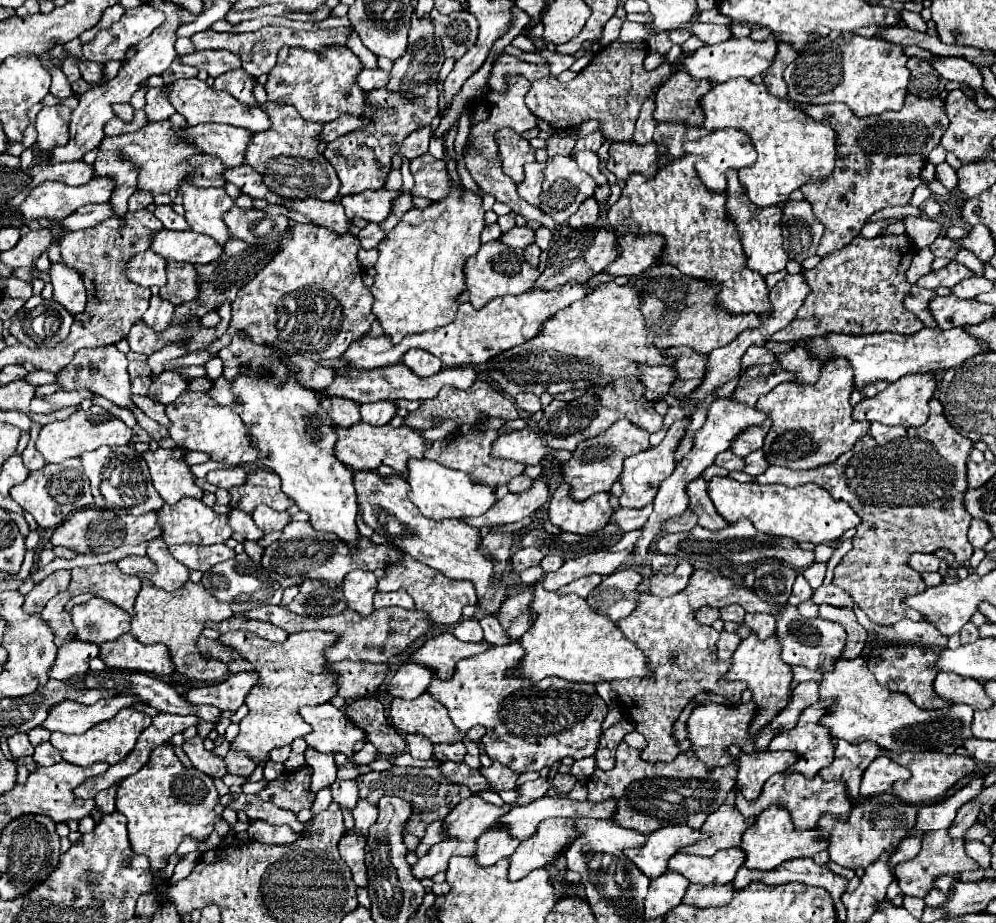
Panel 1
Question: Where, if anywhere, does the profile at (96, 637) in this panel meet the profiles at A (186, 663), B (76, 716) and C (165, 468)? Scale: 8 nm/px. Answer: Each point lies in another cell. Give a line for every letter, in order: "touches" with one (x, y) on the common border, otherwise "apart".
A: touches (130, 623)
B: apart
C: apart

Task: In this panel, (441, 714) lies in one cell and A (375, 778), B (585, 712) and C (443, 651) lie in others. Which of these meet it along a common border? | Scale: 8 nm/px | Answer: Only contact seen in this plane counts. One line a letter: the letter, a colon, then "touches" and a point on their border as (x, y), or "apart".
A: apart
B: touches (453, 721)
C: apart

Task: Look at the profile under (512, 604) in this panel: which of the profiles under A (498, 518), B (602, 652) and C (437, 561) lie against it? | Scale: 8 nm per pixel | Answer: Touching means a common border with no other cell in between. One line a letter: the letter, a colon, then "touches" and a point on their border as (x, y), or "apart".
A: apart
B: touches (530, 611)
C: touches (501, 605)

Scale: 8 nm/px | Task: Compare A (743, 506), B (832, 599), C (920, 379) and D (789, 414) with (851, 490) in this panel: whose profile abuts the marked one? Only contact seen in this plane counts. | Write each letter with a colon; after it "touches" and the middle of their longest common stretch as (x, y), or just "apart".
A: touches (825, 490)
B: touches (844, 590)
C: touches (907, 426)
D: touches (822, 464)

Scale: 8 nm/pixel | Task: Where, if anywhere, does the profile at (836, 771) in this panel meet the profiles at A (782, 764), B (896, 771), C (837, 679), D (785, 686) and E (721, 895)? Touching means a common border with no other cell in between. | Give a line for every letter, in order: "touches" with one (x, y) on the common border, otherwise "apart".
A: apart
B: touches (863, 773)
C: touches (859, 742)
D: apart
E: apart

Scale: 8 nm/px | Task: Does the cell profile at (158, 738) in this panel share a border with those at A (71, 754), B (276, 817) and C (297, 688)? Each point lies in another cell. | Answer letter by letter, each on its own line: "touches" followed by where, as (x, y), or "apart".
A: touches (134, 746)
B: apart
C: apart

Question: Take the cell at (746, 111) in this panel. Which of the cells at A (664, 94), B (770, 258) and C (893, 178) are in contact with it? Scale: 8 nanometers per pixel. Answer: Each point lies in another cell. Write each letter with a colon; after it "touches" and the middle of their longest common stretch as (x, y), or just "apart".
A: touches (701, 105)
B: touches (749, 197)
C: touches (836, 145)

